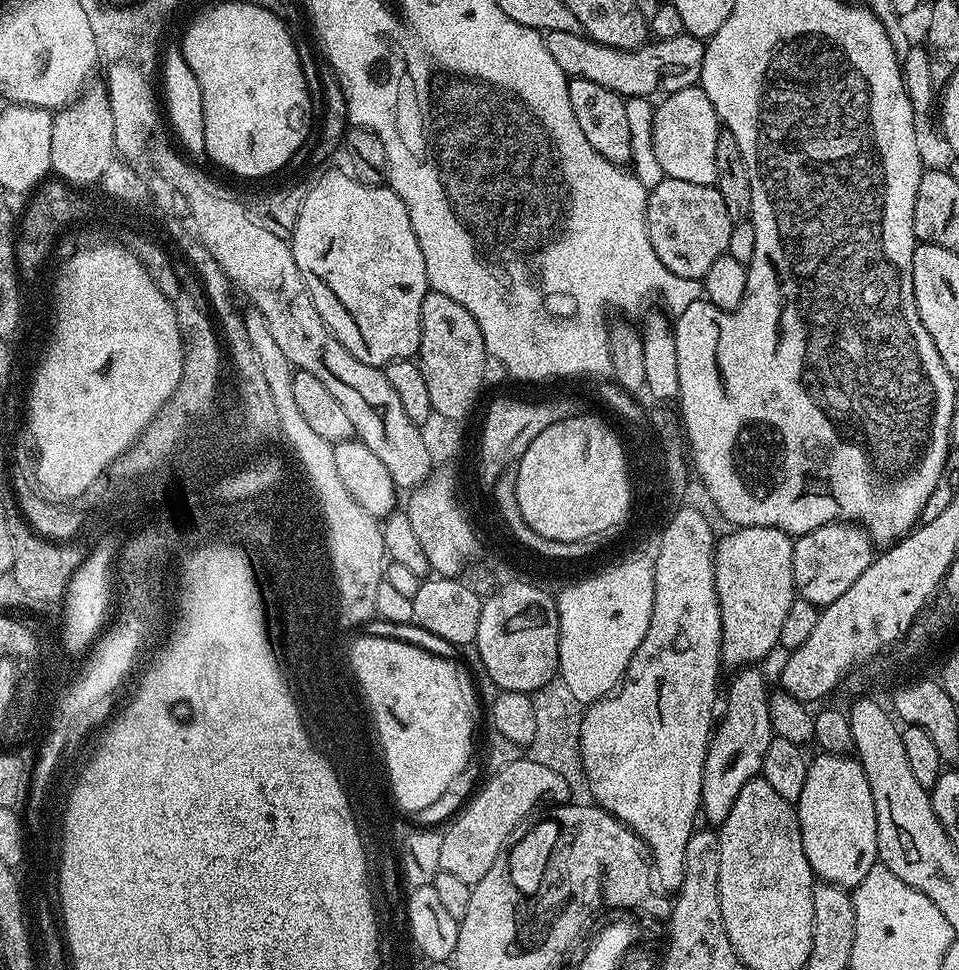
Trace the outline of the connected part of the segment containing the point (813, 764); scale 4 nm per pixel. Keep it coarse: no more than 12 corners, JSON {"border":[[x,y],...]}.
{"border":[[855,755],[811,757],[802,850],[854,890],[878,863],[874,794]]}

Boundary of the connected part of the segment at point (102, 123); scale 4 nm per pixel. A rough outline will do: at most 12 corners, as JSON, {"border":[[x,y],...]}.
{"border":[[103,87],[52,118],[52,172],[99,185],[117,155]]}

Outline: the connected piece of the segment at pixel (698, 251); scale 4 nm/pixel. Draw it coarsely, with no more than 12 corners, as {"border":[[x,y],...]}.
{"border":[[666,178],[646,230],[673,276],[703,281],[733,225],[713,185]]}

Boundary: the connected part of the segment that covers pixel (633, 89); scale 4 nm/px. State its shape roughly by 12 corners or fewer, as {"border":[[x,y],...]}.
{"border":[[543,33],[571,78],[622,97],[699,85],[705,41],[687,34],[611,48]]}

